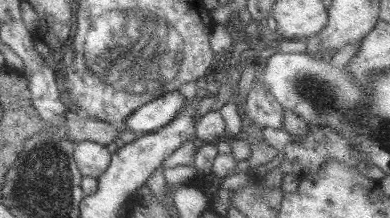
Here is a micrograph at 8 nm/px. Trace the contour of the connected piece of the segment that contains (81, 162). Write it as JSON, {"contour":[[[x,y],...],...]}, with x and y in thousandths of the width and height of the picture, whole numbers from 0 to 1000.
{"contour":[[[200,647],[185,683],[185,720],[210,807],[251,821],[277,771],[285,702],[256,656]]]}

